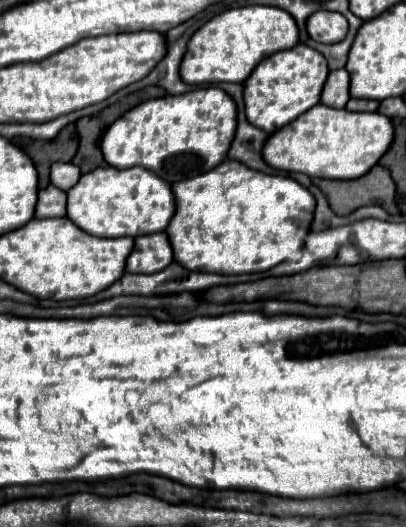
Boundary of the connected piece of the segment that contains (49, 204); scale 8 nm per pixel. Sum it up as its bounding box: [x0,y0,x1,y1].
[36,185,68,217]

